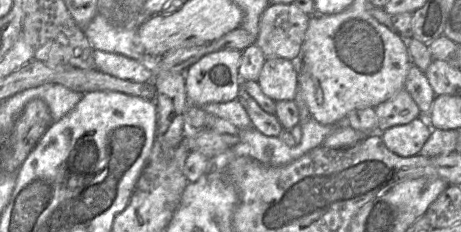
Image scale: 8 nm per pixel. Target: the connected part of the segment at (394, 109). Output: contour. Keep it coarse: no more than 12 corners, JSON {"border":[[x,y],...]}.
{"border":[[404,88],[375,108],[378,132],[406,125],[420,109]]}

